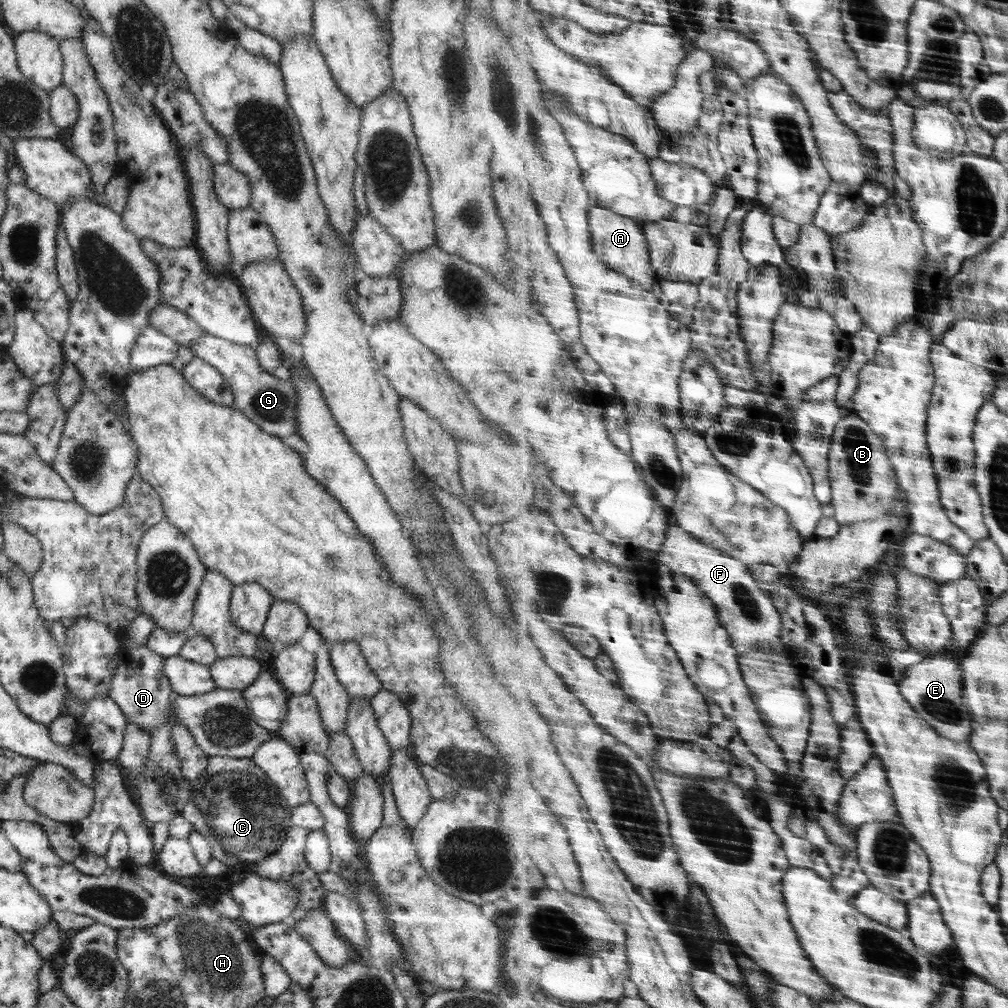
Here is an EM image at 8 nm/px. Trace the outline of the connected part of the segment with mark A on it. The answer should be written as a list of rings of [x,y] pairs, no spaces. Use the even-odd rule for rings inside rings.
[[[594,205],[589,212],[595,253],[610,267],[618,272],[640,281],[646,288],[658,290],[660,281],[657,269],[651,263],[651,244],[643,229],[642,220],[622,216],[612,209]]]

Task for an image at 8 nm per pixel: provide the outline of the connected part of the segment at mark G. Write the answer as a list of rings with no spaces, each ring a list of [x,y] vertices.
[[[208,333],[193,340],[188,348],[195,357],[220,371],[224,381],[230,385],[234,396],[232,408],[240,410],[267,434],[278,437],[298,434],[298,421],[296,421],[297,401],[300,398],[298,391],[294,389],[294,385],[288,383],[288,380],[280,380],[270,372],[264,371],[258,363],[258,356],[254,349],[248,345],[233,343]]]

